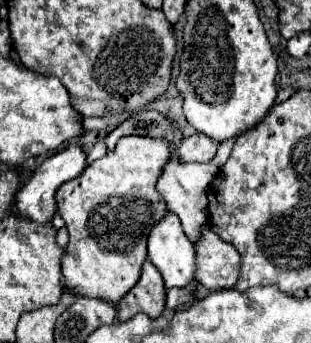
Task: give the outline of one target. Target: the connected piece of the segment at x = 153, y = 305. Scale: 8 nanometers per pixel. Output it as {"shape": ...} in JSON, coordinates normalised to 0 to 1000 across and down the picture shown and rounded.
{"shape":[[[463,764],[450,816],[437,834],[379,880],[379,933],[399,939],[444,910],[469,910],[482,927],[508,927],[534,898],[534,840],[514,793],[489,764]]]}

